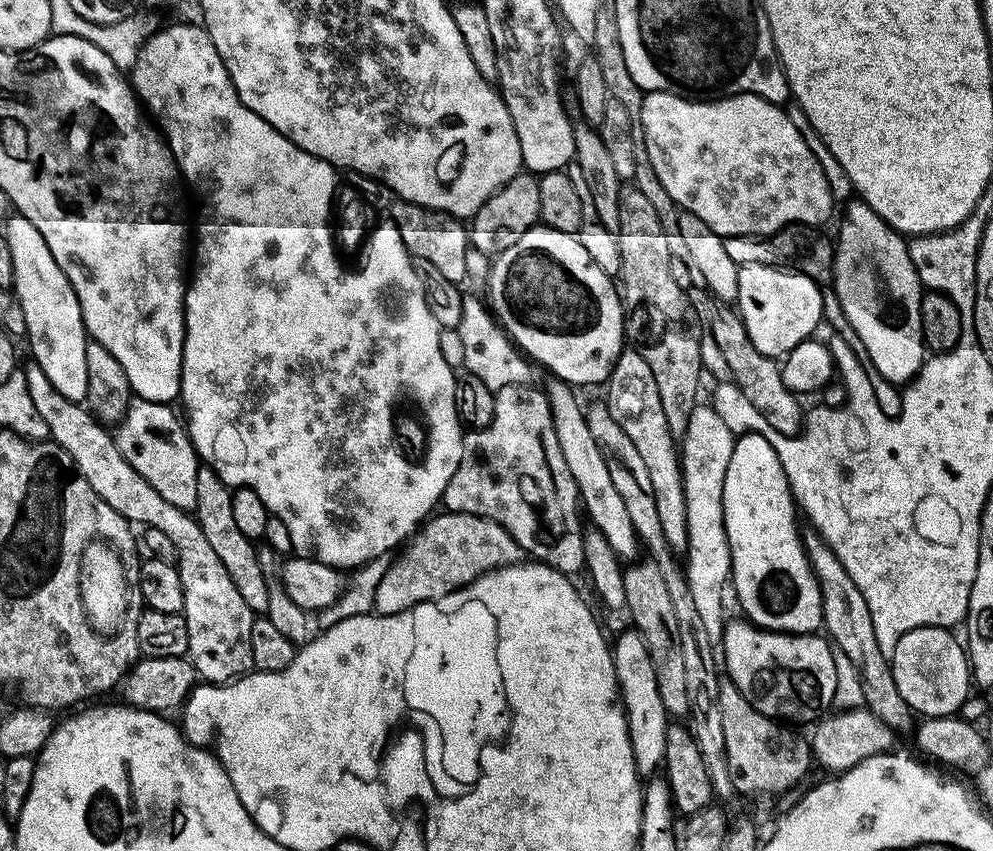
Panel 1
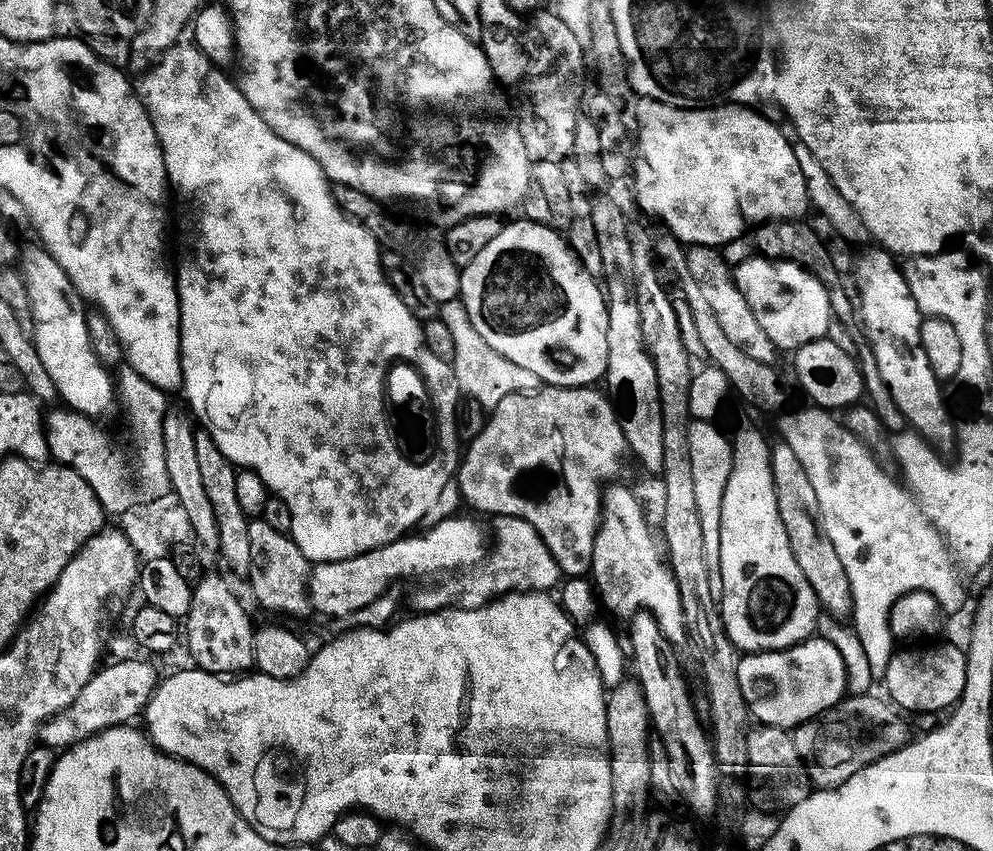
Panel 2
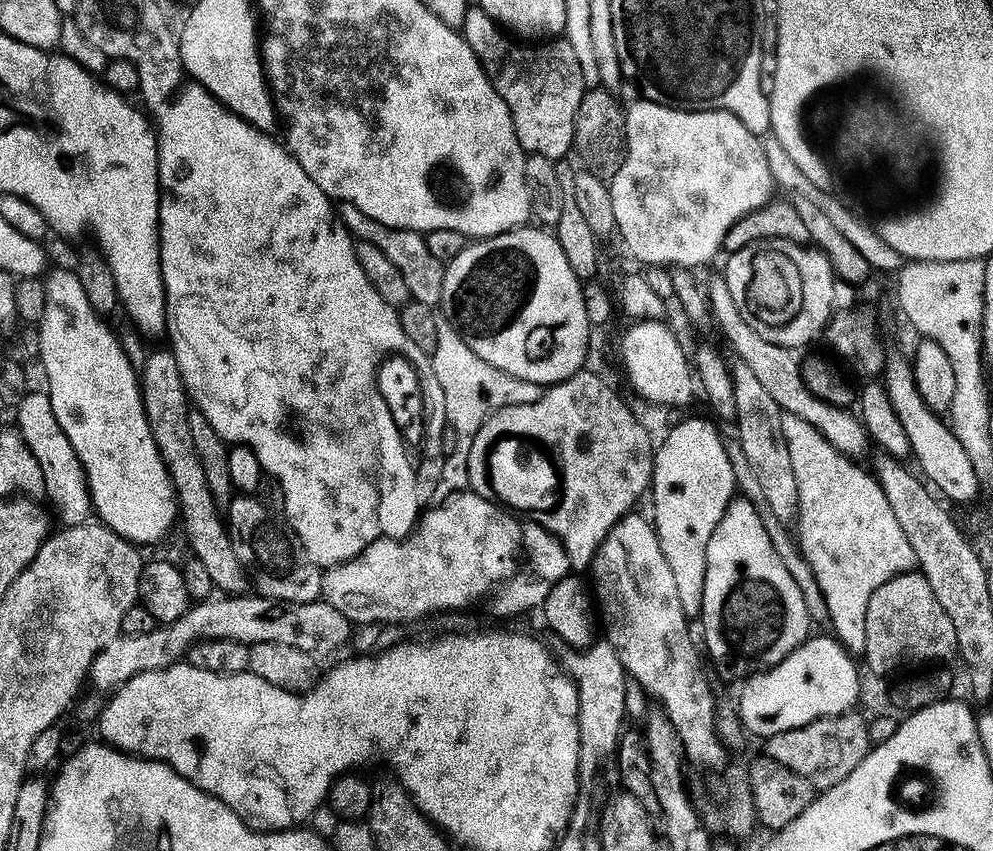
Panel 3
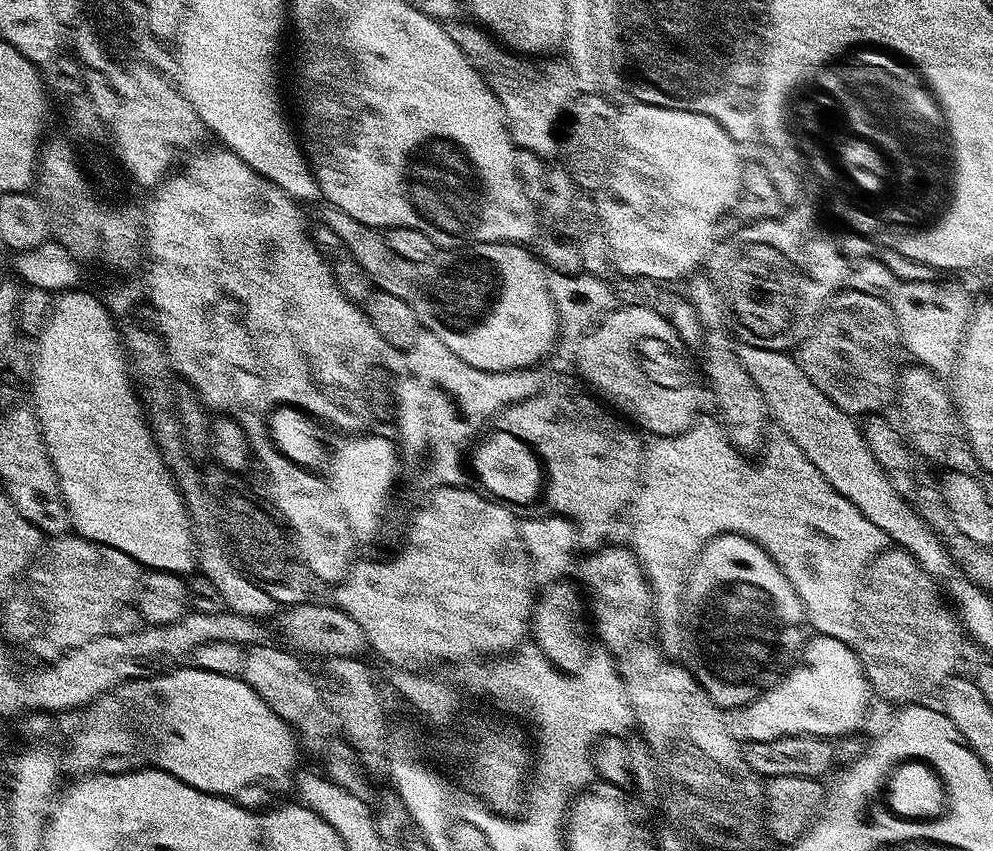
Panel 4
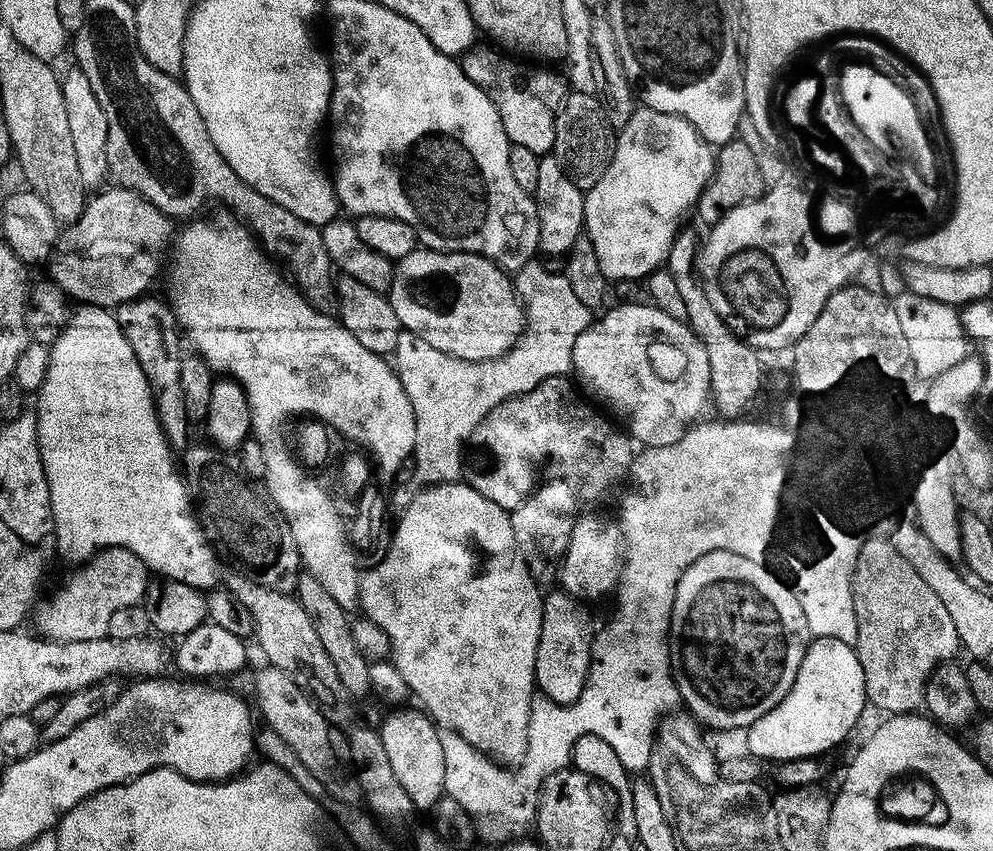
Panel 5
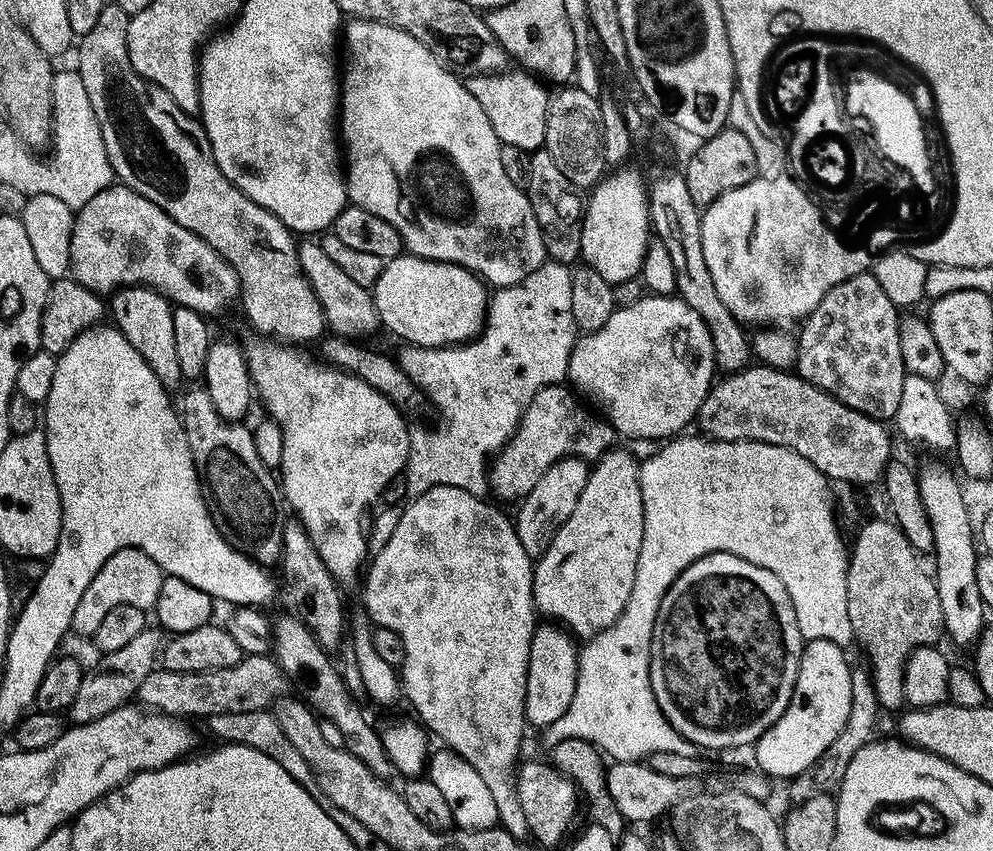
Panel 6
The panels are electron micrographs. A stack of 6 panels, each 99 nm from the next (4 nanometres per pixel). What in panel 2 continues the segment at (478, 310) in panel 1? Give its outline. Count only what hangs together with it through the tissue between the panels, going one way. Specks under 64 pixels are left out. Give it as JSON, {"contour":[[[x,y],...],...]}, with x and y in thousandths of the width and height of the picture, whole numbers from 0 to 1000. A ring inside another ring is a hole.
{"contour":[[[457,351],[448,357],[442,358],[441,371],[447,376],[449,384],[453,388],[453,394],[457,402],[457,416],[453,427],[457,451],[460,451],[468,462],[472,470],[478,470],[484,479],[494,482],[519,461],[539,461],[545,455],[544,445],[539,439],[534,439],[532,435],[526,435],[519,425],[514,425],[513,421],[502,416],[477,388],[476,380],[473,378],[473,369],[467,363],[467,357],[463,351]]]}

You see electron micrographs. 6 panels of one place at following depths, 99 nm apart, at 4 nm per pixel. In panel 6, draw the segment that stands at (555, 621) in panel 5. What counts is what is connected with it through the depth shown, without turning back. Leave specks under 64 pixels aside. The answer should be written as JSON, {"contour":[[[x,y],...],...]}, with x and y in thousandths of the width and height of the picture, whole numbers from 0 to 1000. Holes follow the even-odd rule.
{"contour":[[[548,731],[540,739],[534,754],[534,773],[530,792],[528,845],[541,858],[552,855],[569,839],[578,825],[580,798],[584,786],[584,761],[581,749],[560,731]]]}

